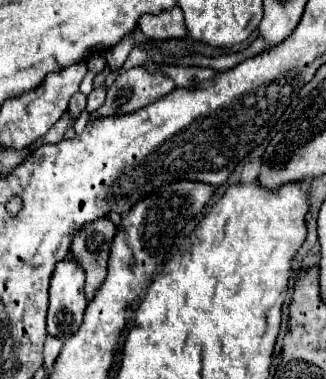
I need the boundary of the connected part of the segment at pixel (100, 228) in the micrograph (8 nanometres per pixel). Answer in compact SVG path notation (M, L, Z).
M98 218L90 224L84 224L82 230L76 232L70 252L82 264L86 272L86 298L92 300L96 288L102 284L106 276L106 260L110 242L116 234L116 226L108 218Z

